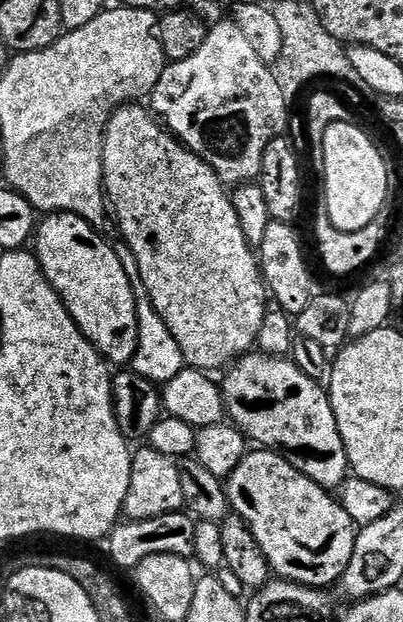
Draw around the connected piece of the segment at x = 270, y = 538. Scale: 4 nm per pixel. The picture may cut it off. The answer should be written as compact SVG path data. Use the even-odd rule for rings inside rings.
M265 448L251 449L224 485L231 511L244 519L279 579L319 588L341 579L352 560L356 527L331 491L308 480L282 454Z

